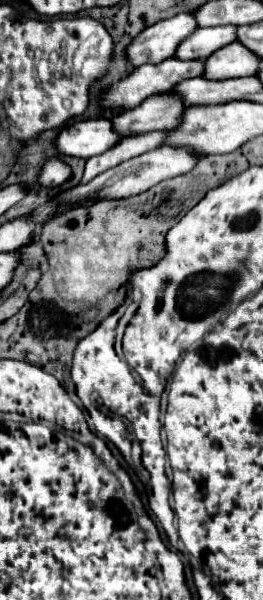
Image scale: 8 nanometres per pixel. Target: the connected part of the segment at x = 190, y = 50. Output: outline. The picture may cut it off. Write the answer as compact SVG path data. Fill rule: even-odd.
M222 25L222 27L206 27L196 29L196 33L188 35L176 49L176 57L182 61L194 61L194 59L206 59L216 49L236 41L236 27Z

